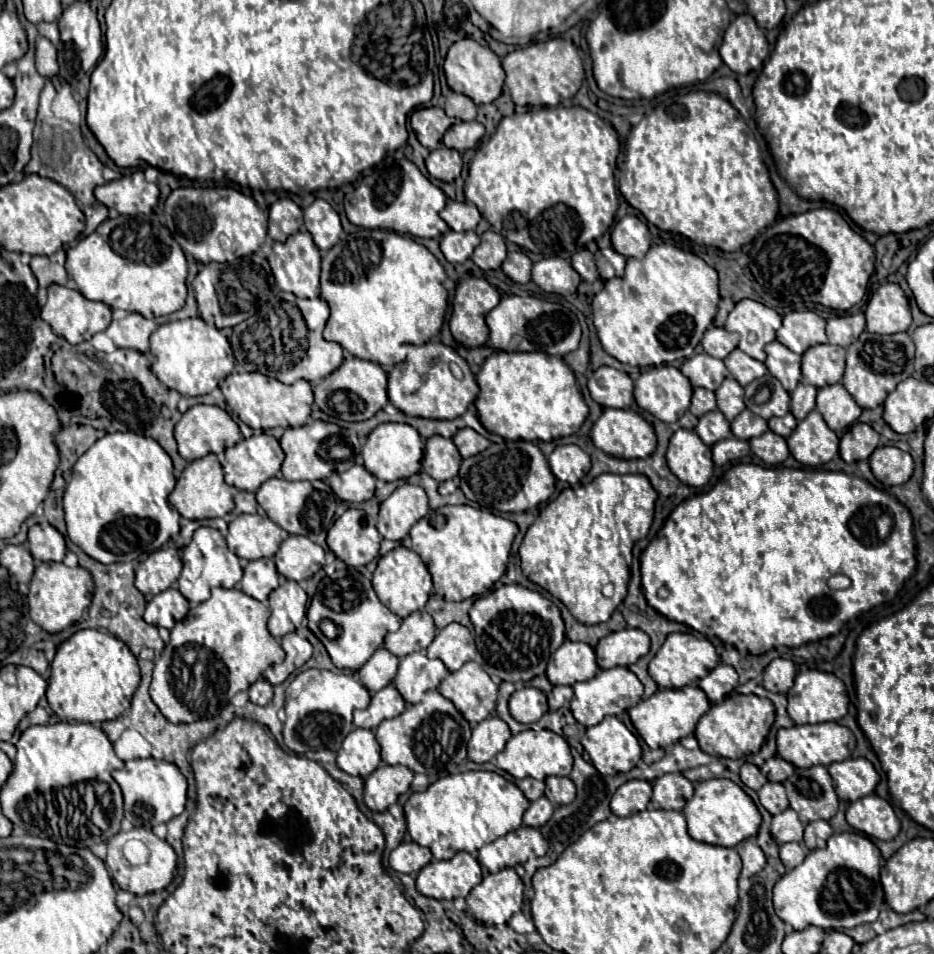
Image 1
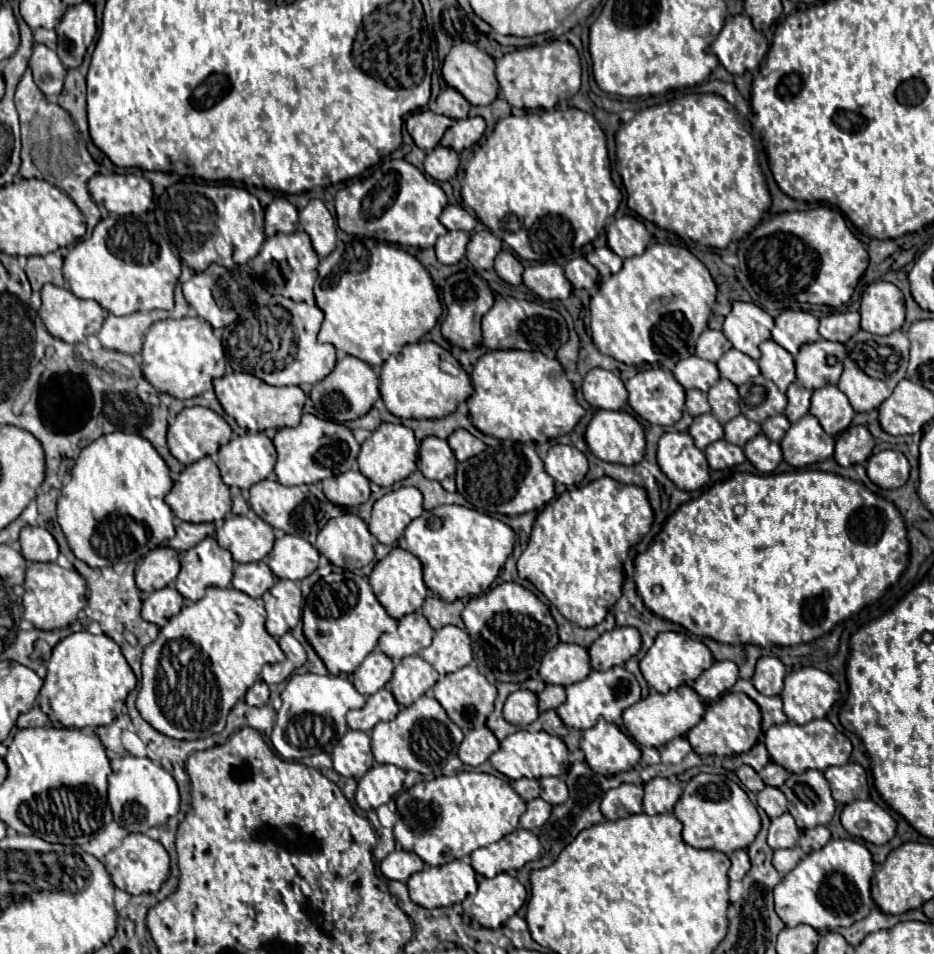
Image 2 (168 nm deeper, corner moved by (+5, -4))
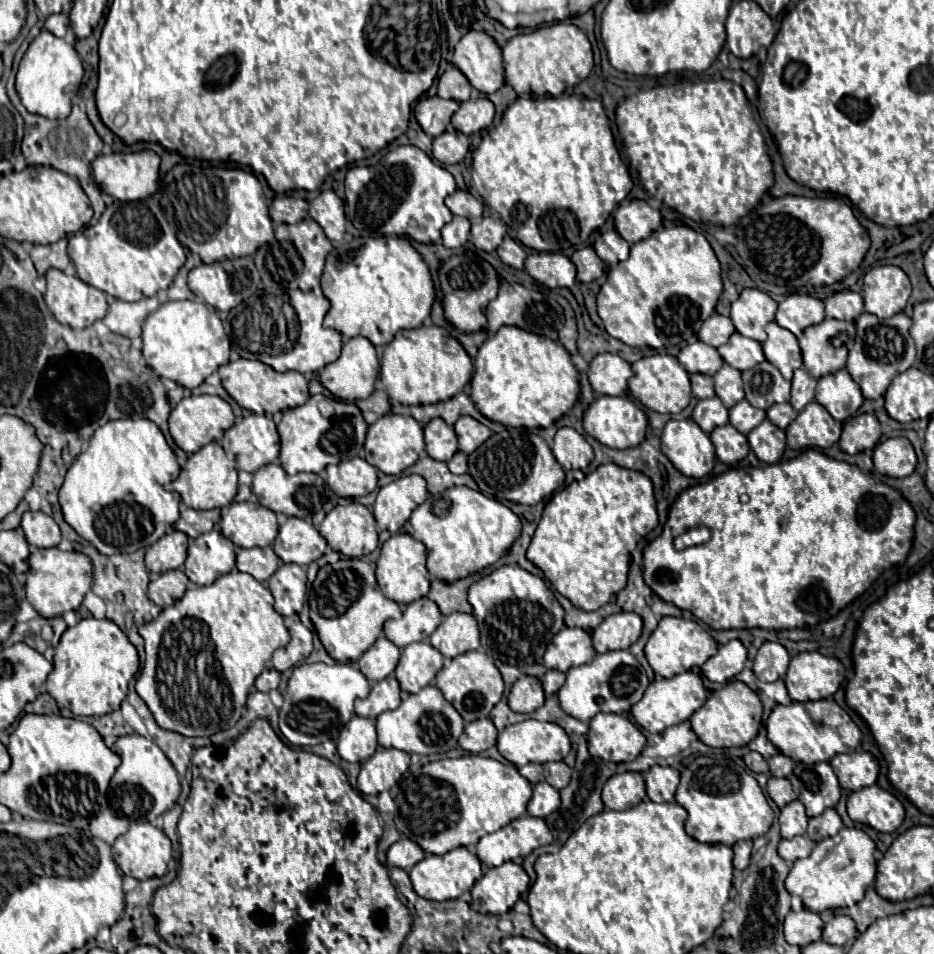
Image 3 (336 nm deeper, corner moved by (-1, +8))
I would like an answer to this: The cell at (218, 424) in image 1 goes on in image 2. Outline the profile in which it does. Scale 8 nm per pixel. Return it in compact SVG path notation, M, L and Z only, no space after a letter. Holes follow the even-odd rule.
M203 406L183 408L167 432L167 444L171 454L185 466L201 460L203 456L215 456L219 446L227 444L229 440L231 440L231 426L217 412Z

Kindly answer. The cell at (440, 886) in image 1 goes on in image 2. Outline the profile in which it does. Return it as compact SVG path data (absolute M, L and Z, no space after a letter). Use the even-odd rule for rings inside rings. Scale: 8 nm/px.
M453 860L443 866L427 866L413 874L407 888L415 904L423 908L439 908L463 902L467 894L477 892L477 880L471 864Z

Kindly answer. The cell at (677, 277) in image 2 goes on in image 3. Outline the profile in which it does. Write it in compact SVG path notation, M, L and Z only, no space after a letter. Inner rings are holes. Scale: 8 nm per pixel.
M673 226L631 246L629 258L609 270L597 308L613 338L629 346L659 350L695 342L701 324L715 312L721 290L719 260L707 238L689 226Z

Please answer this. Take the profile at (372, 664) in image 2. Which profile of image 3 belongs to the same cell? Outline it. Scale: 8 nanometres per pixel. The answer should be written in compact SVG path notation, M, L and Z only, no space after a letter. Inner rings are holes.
M379 636L375 644L359 658L359 670L367 676L367 680L383 680L387 678L399 662L399 648L389 642L385 636Z

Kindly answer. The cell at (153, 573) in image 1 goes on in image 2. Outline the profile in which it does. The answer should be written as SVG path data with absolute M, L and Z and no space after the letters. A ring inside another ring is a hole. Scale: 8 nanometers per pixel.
M161 546L145 556L135 570L135 584L143 594L167 588L179 574L179 554L173 548Z

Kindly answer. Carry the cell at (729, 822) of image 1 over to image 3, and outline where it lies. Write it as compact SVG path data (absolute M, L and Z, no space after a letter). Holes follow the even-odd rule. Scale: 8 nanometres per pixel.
M697 756L689 766L685 766L681 770L681 784L675 792L675 800L689 814L687 822L685 822L687 834L691 838L695 838L697 842L705 842L705 844L733 846L739 840L753 840L757 836L763 836L773 822L773 810L771 810L761 786L753 778L753 774L749 770L737 766L733 760L727 760L727 758Z

